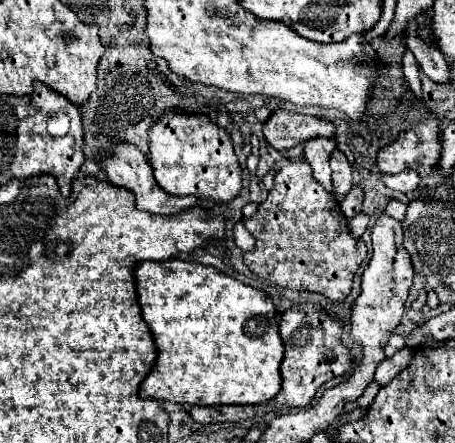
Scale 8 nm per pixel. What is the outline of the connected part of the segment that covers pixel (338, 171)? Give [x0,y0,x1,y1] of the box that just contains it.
[330,149,352,201]

